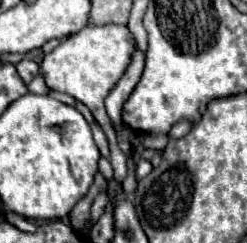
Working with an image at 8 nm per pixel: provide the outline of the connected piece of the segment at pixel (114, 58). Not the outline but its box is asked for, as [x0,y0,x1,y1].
[40,24,136,184]

